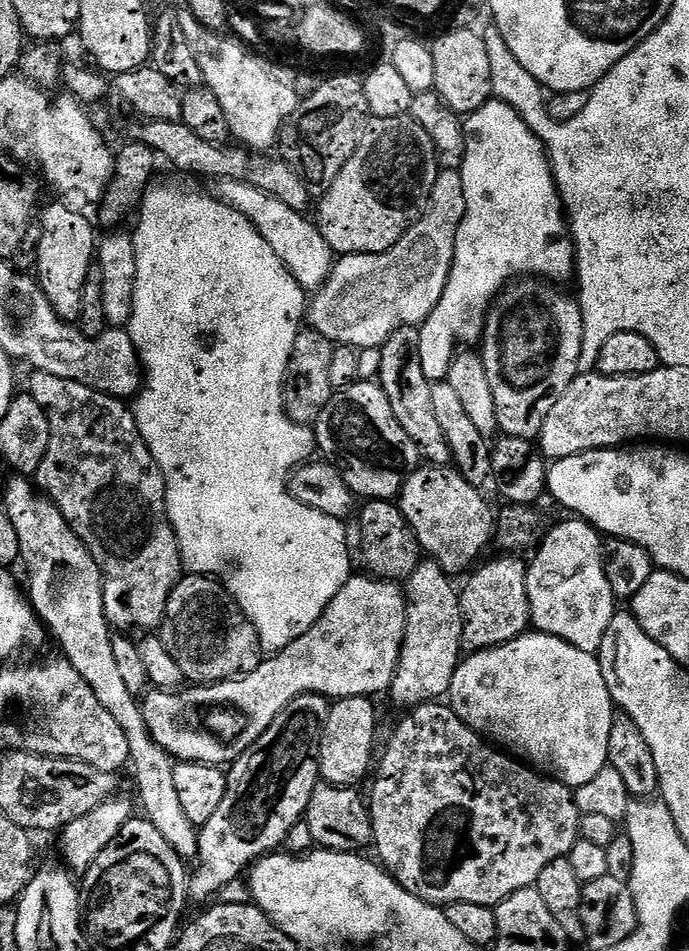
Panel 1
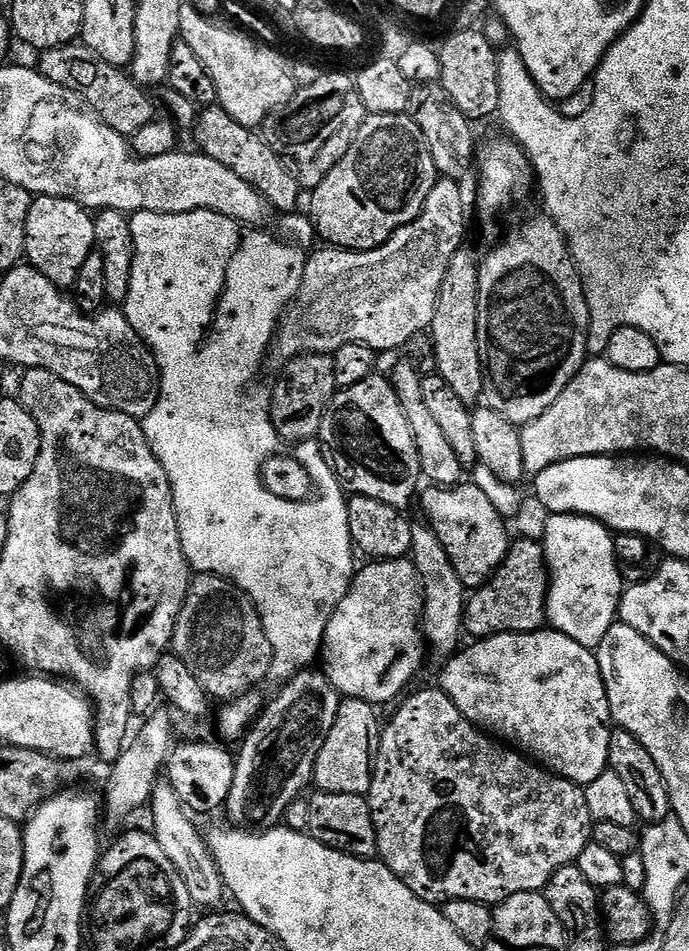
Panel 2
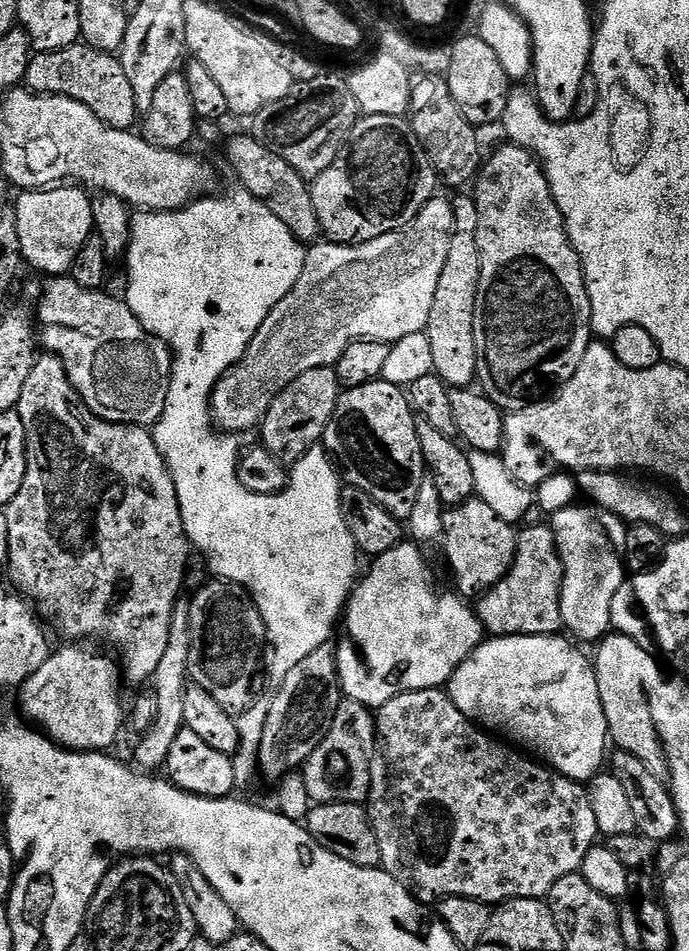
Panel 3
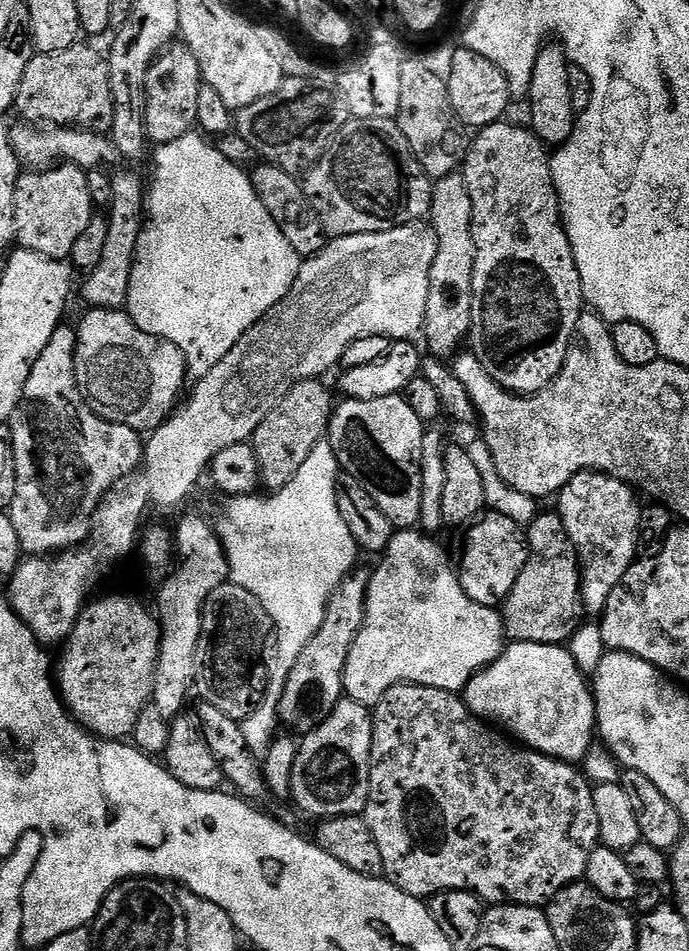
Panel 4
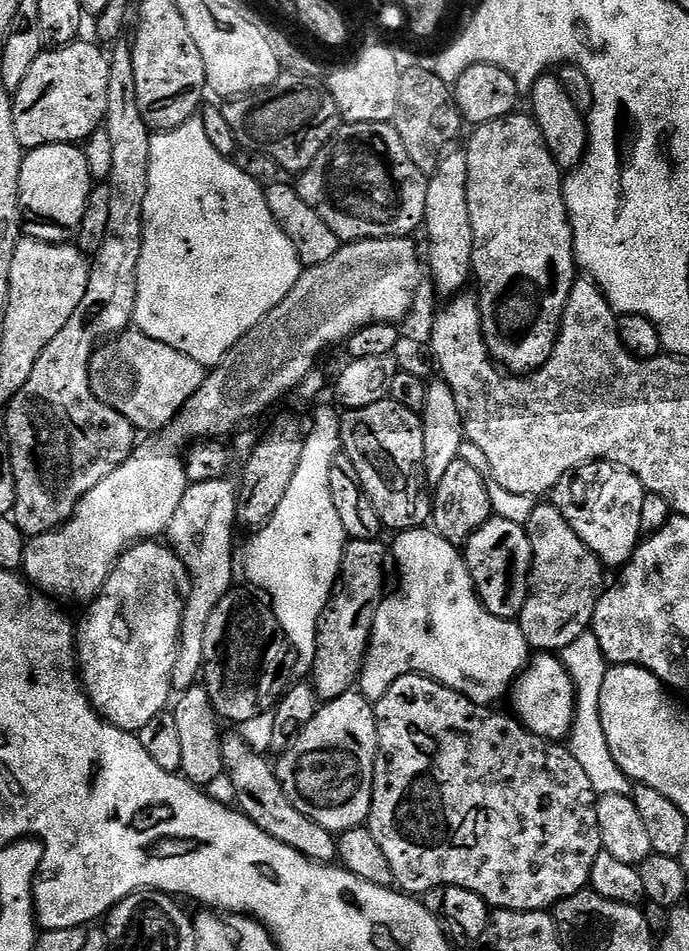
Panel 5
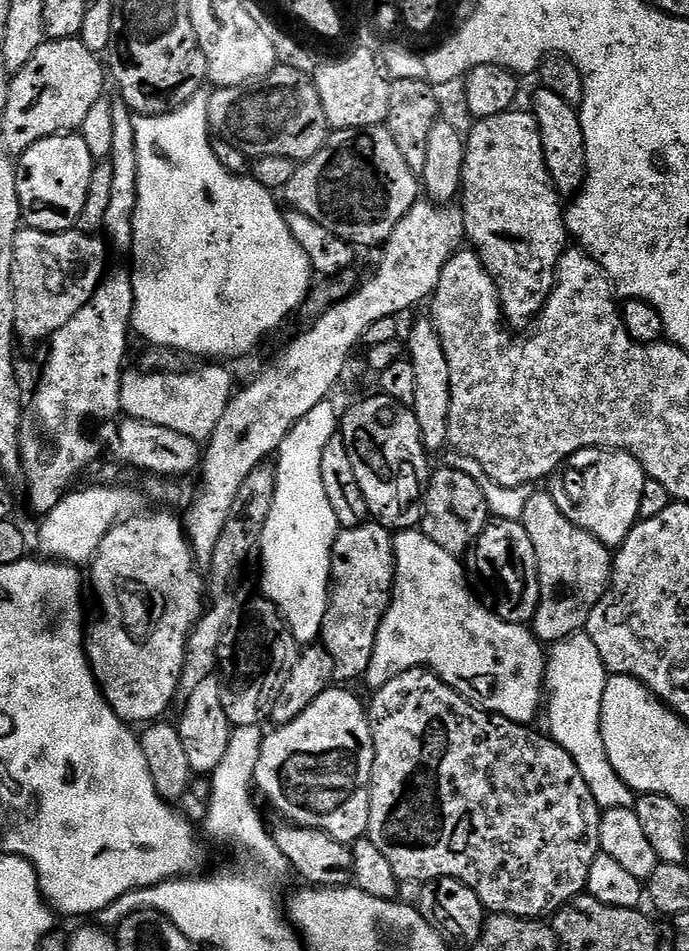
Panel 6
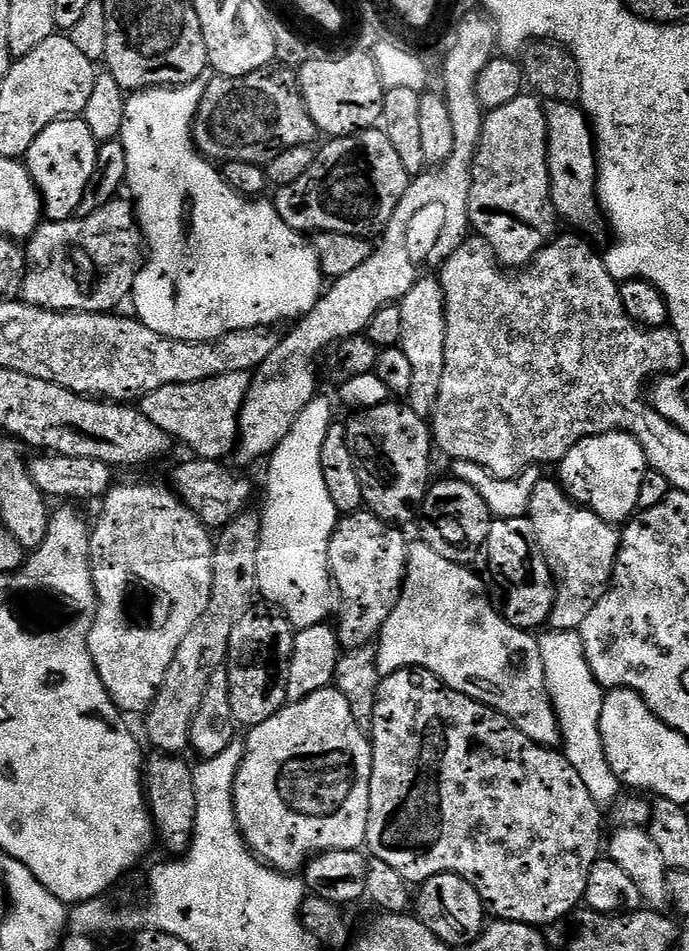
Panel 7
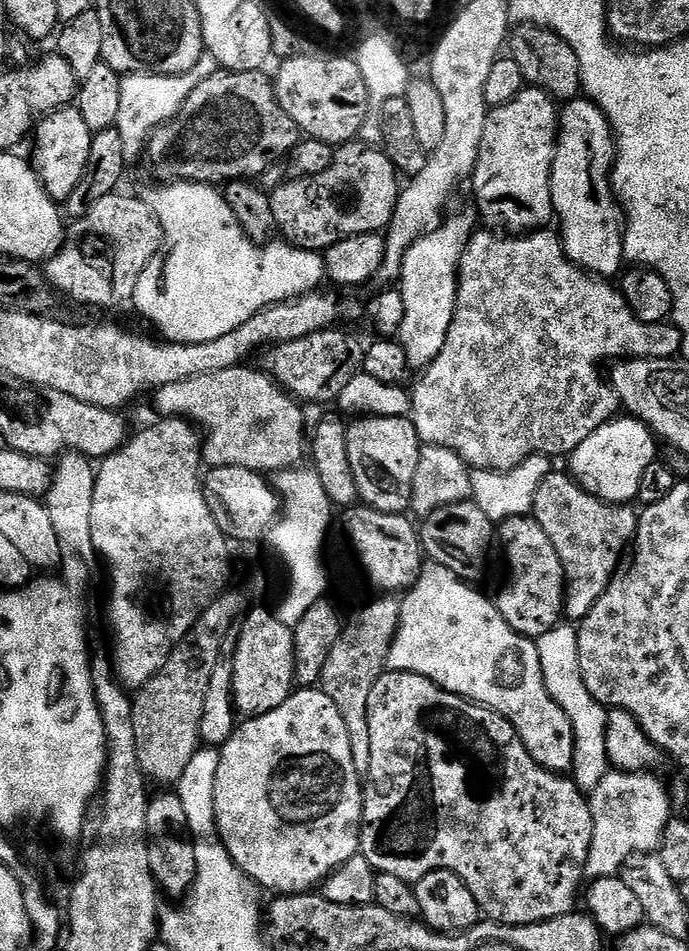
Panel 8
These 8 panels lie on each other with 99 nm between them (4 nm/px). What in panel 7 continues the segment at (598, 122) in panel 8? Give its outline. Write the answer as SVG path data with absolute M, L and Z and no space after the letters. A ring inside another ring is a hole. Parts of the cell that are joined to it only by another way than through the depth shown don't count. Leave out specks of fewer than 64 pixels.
M549 103L548 117L548 177L552 183L552 204L557 217L569 224L569 229L593 238L605 231L600 199L596 196L596 137L584 115L583 107L576 104Z

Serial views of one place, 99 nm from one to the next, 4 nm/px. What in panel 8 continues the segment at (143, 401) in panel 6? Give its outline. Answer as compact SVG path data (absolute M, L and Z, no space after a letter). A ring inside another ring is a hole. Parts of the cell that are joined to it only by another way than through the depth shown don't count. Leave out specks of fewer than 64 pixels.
M252 366L217 370L214 374L198 374L186 382L155 389L156 408L164 418L183 418L202 433L202 460L208 468L218 466L246 466L261 474L277 474L284 469L297 467L306 456L306 423L303 407L289 396L271 376Z

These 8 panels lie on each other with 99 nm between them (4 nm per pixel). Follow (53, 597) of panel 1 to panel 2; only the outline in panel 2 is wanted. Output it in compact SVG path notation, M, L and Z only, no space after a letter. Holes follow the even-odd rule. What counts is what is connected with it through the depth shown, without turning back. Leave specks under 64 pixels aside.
M161 778L156 783L156 788L152 792L150 801L150 809L152 808L152 825L150 831L155 836L158 846L162 846L162 850L166 853L166 858L170 858L170 862L174 862L174 870L178 870L180 875L179 883L186 885L188 893L192 899L192 904L205 904L208 910L212 910L216 903L219 902L223 896L226 896L226 889L224 886L224 879L220 876L220 868L216 865L212 858L212 850L208 847L208 841L205 833L199 832L196 829L196 824L193 817L190 815L187 808L184 807L183 802L178 798L178 793L174 791L174 786L168 784L167 779Z

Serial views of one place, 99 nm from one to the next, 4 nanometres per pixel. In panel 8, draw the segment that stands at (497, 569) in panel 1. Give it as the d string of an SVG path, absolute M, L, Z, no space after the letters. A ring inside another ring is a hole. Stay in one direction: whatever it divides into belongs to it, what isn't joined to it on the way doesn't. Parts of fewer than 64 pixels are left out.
M554 470L546 478L542 478L542 486L538 486L538 494L534 494L531 515L535 516L538 526L546 530L546 538L554 542L554 550L558 550L566 585L564 616L569 621L579 622L586 614L590 614L594 602L598 602L598 598L602 598L602 594L606 594L606 590L612 584L617 575L616 563L619 562L620 555L633 543L636 535L638 512L634 509L635 507L627 504L608 504L605 500L590 495L581 484L572 479L567 471Z

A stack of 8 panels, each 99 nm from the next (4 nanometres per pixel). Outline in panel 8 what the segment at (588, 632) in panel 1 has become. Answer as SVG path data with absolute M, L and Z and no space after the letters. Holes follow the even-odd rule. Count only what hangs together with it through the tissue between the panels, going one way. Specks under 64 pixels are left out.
M631 414L621 415L603 424L582 446L571 452L570 475L576 483L592 496L605 500L608 504L631 505L636 500L638 485L642 483L642 474L658 458L656 452L657 437L648 425Z

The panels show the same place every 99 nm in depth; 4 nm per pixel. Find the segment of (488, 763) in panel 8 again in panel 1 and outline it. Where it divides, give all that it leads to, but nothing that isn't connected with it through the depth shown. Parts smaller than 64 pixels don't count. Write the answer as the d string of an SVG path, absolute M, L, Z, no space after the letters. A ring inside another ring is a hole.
M433 702L420 704L407 713L408 716L392 732L388 745L383 745L382 755L378 760L378 767L374 772L372 796L370 792L370 811L372 814L372 844L380 857L379 863L402 885L410 894L427 904L447 906L454 902L475 902L478 906L495 908L510 894L523 888L531 888L538 882L538 874L550 866L558 858L568 856L570 850L580 839L580 811L576 805L576 793L567 788L561 780L554 780L550 776L541 774L537 769L513 758L507 751L489 742L479 732L475 732L447 703Z

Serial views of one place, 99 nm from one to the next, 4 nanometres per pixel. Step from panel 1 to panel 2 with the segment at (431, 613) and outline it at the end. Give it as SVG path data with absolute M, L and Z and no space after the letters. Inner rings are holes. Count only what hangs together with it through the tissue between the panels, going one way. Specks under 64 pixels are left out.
M426 522L412 525L412 551L410 559L420 575L420 584L424 588L424 614L422 617L422 635L427 647L436 651L440 662L447 661L461 647L460 636L464 632L464 606L466 589L464 583L454 574L454 566L438 542L438 534Z

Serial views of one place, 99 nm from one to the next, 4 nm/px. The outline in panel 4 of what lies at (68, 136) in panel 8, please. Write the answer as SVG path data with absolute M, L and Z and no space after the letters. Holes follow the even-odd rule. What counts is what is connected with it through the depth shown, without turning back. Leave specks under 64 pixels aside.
M60 162L43 170L21 171L14 190L15 243L19 247L46 258L68 260L74 250L74 241L81 236L82 230L86 230L93 214L85 169Z

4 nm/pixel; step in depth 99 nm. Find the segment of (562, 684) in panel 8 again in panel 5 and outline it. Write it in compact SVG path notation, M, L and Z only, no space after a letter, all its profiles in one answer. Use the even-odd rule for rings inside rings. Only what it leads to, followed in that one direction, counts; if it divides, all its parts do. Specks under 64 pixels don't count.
M591 630L584 632L562 653L564 669L568 671L572 684L576 688L576 718L572 721L572 731L566 737L568 751L578 758L578 766L586 770L586 778L590 778L590 786L597 797L606 794L622 794L631 796L633 781L620 767L610 754L610 742L606 742L606 730L602 730L600 717L600 699L602 698L602 682L609 670L608 659L602 654L602 646L598 646L598 638Z

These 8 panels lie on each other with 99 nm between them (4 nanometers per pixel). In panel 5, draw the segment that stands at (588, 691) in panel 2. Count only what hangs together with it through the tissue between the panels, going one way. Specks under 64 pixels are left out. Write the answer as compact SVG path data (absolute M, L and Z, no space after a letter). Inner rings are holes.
M533 655L520 673L511 696L516 703L515 719L534 735L560 742L572 731L572 721L576 718L576 688L559 655Z

